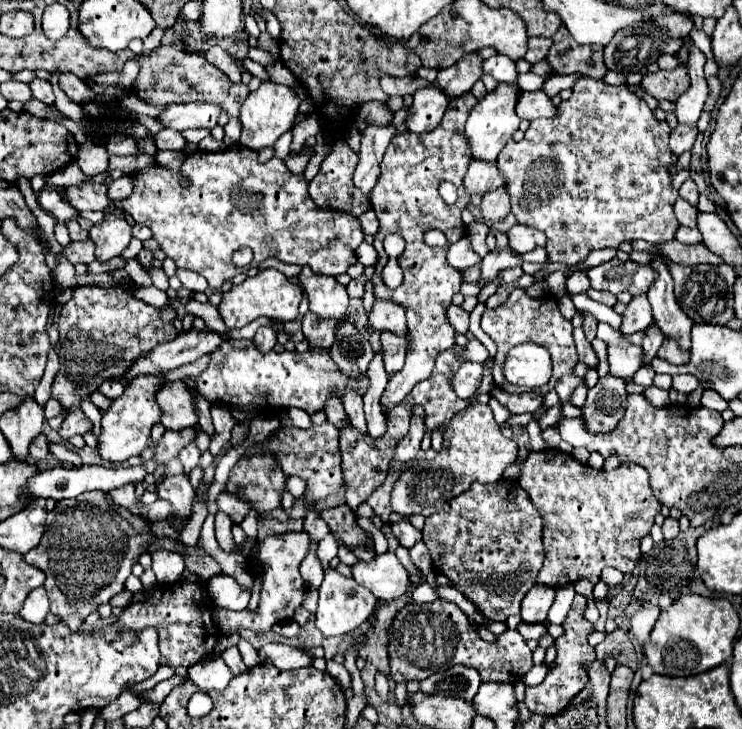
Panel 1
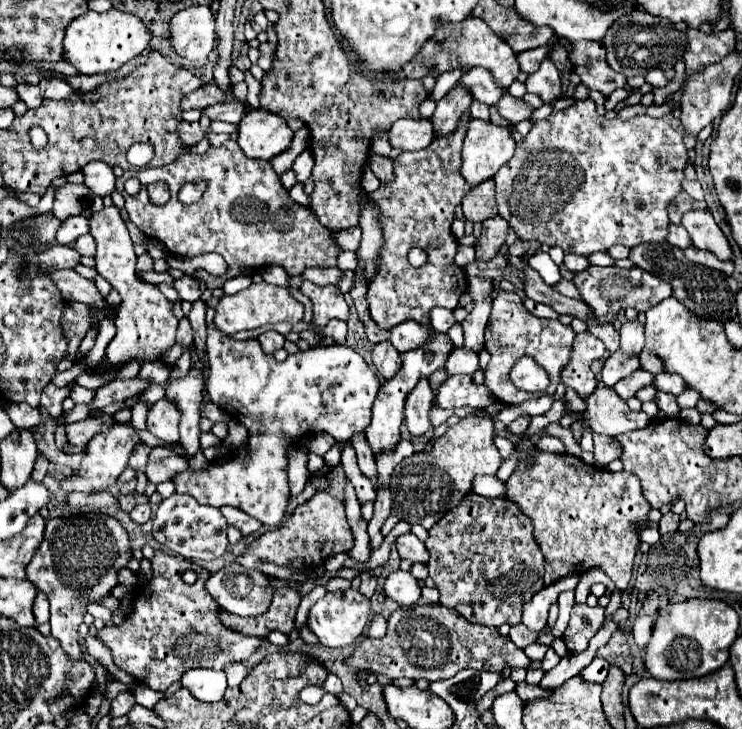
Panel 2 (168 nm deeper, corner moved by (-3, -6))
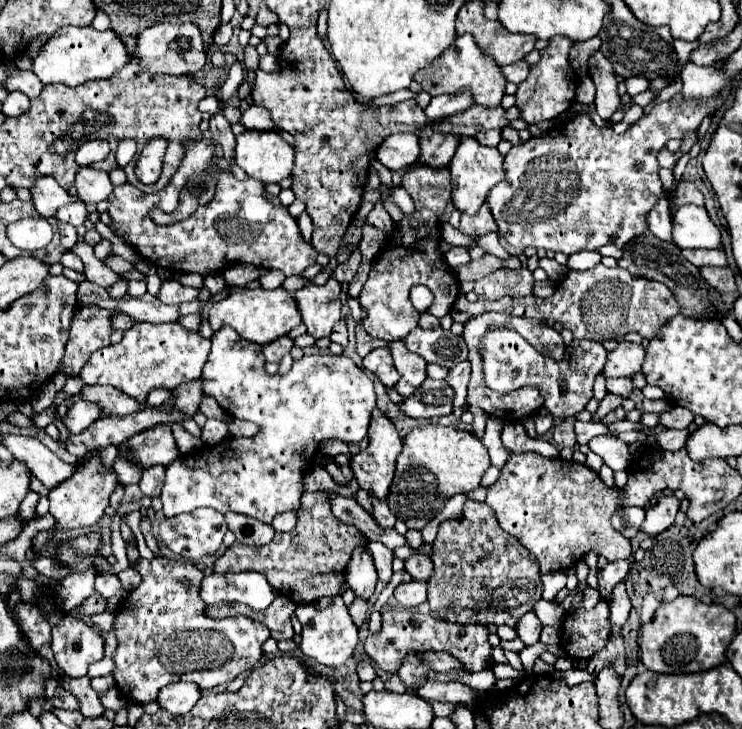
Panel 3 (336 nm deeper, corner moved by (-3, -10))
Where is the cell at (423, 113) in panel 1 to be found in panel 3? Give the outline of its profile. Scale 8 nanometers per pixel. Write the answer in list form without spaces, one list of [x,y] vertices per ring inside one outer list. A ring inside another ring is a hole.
[[[392,134],[380,144],[376,156],[390,170],[402,170],[414,164],[420,156],[418,136],[416,134]]]

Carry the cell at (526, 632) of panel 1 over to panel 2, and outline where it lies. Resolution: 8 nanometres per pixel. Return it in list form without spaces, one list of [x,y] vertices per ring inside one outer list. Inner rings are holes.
[[[524,624],[512,626],[508,636],[510,636],[510,640],[514,640],[514,644],[516,644],[518,648],[526,648],[528,644],[532,644],[532,642],[538,638],[538,634],[532,632],[532,630],[528,630]]]

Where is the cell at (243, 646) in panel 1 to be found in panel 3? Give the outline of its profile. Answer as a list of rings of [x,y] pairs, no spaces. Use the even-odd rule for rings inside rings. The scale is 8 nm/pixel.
[[[152,558],[136,564],[136,570],[142,574],[142,582],[136,590],[128,594],[122,608],[116,614],[116,638],[118,638],[118,650],[114,652],[116,668],[112,672],[120,692],[126,698],[132,698],[136,702],[152,702],[156,700],[160,688],[172,682],[196,682],[202,692],[226,684],[234,680],[238,674],[254,668],[262,658],[262,644],[270,638],[270,632],[264,624],[258,624],[254,620],[248,620],[244,616],[228,618],[228,620],[212,620],[204,614],[206,604],[200,598],[200,584],[204,574],[186,560],[170,560],[170,558]],[[180,576],[190,578],[192,586],[186,590],[178,580]]]

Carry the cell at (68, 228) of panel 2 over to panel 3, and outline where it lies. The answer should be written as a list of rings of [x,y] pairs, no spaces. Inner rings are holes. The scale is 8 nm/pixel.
[[[59,222],[58,230],[60,233],[60,244],[62,244],[62,248],[70,250],[70,248],[76,244],[76,240],[78,240],[76,228],[74,228],[72,224],[68,224],[68,222]]]

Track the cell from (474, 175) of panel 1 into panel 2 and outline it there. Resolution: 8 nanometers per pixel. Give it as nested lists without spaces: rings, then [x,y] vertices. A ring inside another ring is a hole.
[[[486,180],[480,186],[472,188],[462,200],[462,212],[468,222],[484,222],[494,218],[496,212],[496,198],[494,198],[494,182]]]

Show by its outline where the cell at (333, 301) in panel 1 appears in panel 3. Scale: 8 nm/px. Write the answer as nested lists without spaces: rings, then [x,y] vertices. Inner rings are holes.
[[[328,278],[324,286],[308,284],[294,294],[296,304],[302,312],[302,322],[308,328],[308,334],[314,338],[330,336],[332,326],[342,318],[340,314],[340,284],[334,278]]]

